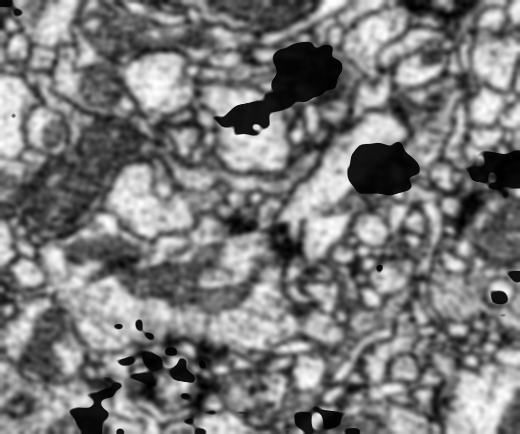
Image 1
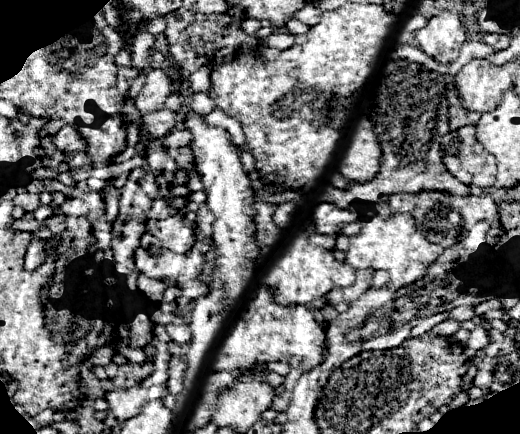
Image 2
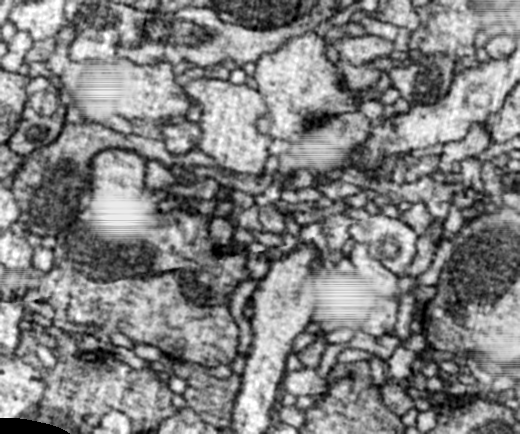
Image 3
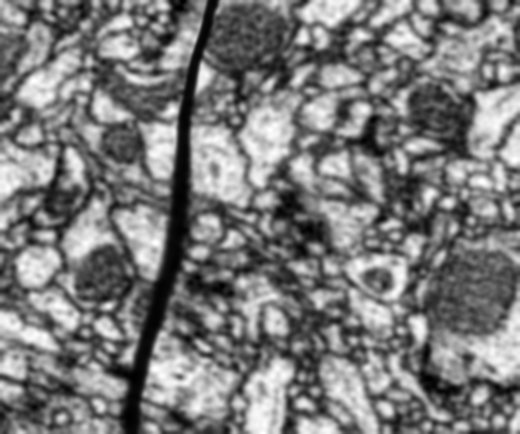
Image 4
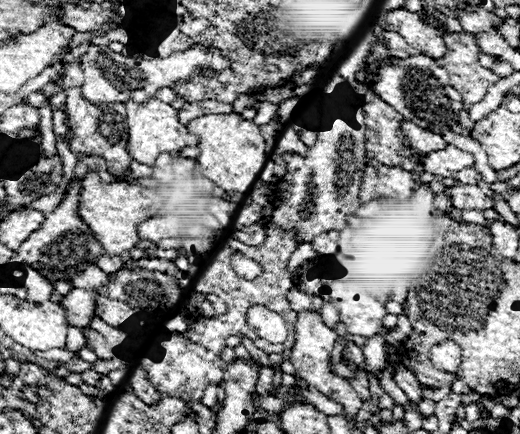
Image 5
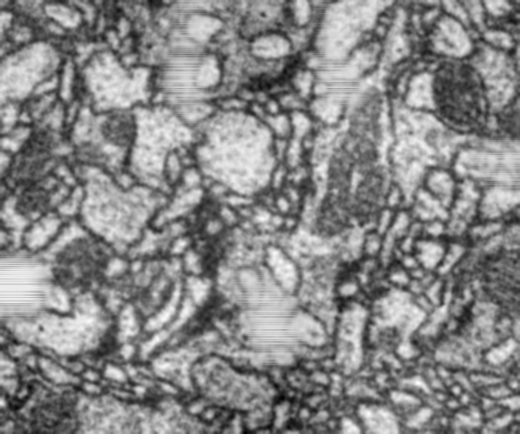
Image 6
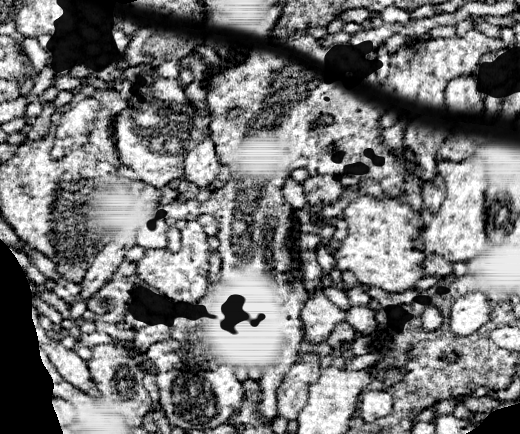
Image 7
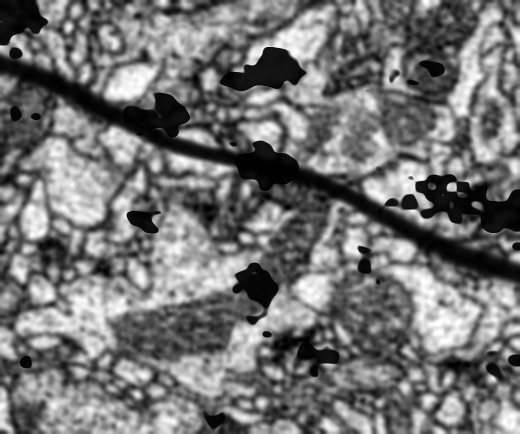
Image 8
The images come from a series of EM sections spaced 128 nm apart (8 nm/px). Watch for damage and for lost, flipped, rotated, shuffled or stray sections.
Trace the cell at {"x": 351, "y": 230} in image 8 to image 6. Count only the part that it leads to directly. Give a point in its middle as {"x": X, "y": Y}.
{"x": 355, "y": 317}

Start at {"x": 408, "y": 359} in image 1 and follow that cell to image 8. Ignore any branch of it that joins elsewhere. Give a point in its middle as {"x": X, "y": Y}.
{"x": 453, "y": 413}

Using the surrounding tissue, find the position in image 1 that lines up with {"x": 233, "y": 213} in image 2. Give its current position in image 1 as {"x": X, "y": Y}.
{"x": 318, "y": 235}

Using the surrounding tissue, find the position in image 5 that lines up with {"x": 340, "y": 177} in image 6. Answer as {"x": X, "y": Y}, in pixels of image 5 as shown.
{"x": 312, "y": 174}

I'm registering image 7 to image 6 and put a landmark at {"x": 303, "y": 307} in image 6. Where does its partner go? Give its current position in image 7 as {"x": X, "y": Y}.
{"x": 255, "y": 128}

